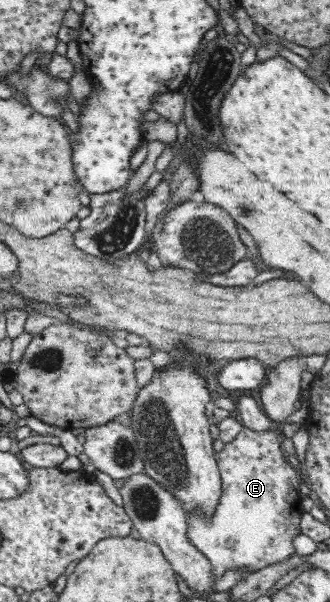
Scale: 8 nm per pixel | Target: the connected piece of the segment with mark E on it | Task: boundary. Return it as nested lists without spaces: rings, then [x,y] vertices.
[[[243,426],[241,431],[233,437],[229,443],[225,443],[221,451],[215,453],[215,460],[217,460],[217,466],[221,476],[221,495],[217,497],[217,505],[213,509],[213,513],[206,515],[202,509],[198,507],[191,507],[189,511],[185,509],[185,538],[205,556],[209,559],[209,564],[211,564],[211,572],[213,572],[213,578],[217,579],[227,573],[229,570],[237,570],[241,574],[249,575],[263,569],[264,567],[269,567],[270,565],[280,564],[285,560],[288,560],[293,554],[297,553],[294,546],[294,539],[302,535],[301,529],[301,514],[302,509],[302,498],[300,496],[300,473],[295,467],[291,466],[288,462],[287,454],[284,452],[281,444],[277,440],[277,434],[272,429],[265,429],[265,431],[260,431],[259,429],[251,429],[250,427]]]

